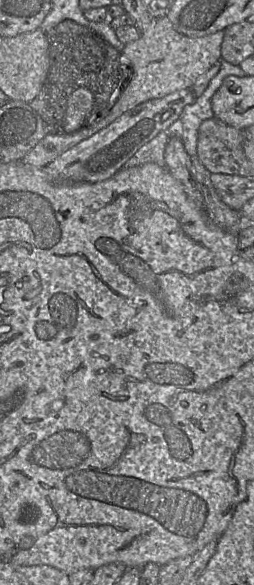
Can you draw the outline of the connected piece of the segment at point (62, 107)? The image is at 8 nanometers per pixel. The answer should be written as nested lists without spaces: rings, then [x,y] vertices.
[[[63,20],[47,32],[49,43],[49,69],[45,83],[39,94],[28,103],[43,119],[49,133],[64,133],[63,122],[67,116],[69,97],[78,87],[88,88],[93,96],[93,110],[104,118],[120,94],[125,81],[125,63],[121,63],[121,53],[98,31],[82,26],[72,20]]]

